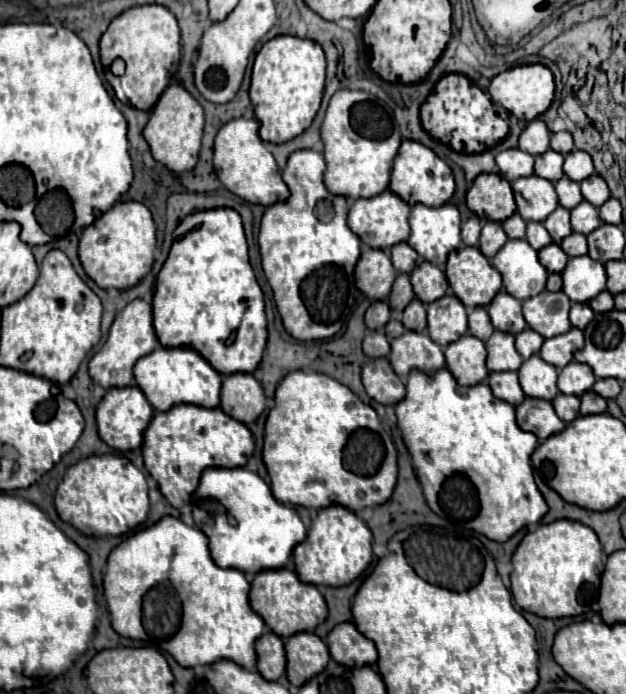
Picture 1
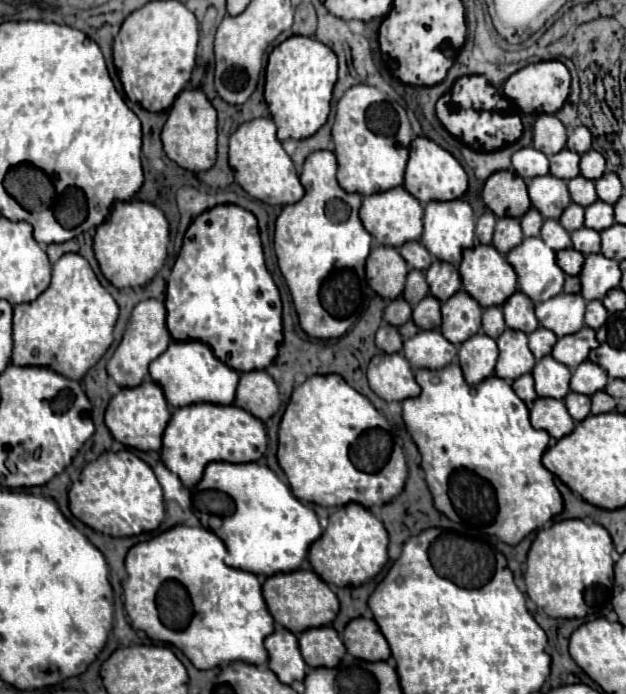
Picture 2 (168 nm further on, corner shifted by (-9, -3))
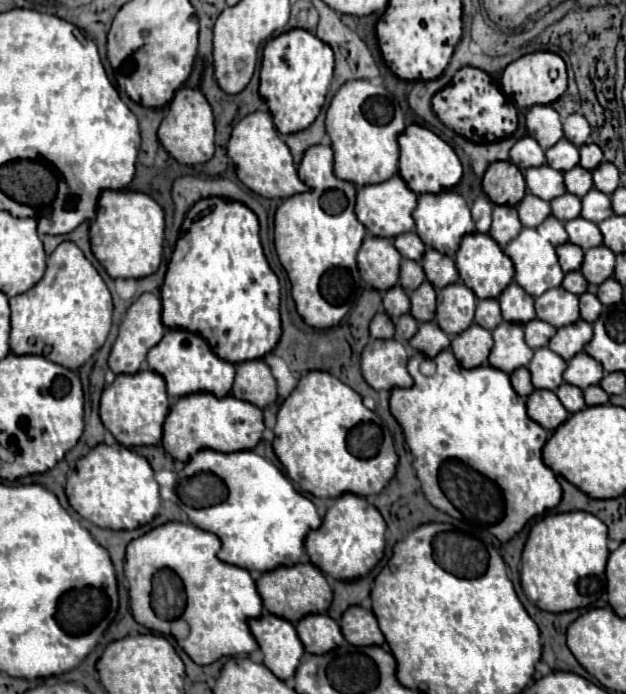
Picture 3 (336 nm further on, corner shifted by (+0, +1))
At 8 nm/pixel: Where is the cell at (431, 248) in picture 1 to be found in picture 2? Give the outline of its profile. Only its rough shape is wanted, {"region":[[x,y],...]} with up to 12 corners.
{"region":[[462,201],[424,205],[422,245],[454,267],[474,247],[474,213]]}

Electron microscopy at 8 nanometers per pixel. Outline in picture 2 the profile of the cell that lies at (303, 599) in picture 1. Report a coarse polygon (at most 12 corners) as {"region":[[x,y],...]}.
{"region":[[314,571],[262,585],[270,615],[294,635],[330,625],[338,599]]}

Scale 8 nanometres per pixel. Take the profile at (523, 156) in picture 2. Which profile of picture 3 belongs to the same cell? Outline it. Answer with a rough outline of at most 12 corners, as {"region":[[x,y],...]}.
{"region":[[533,137],[519,139],[511,161],[521,169],[545,163],[545,151]]}

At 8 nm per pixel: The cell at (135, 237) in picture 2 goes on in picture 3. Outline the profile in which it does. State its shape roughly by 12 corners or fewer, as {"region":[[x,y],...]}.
{"region":[[107,189],[91,251],[113,279],[161,265],[165,215],[139,191]]}

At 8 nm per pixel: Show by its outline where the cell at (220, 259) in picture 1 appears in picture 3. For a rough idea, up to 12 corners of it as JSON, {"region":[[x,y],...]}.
{"region":[[187,211],[163,325],[229,363],[281,337],[279,279],[257,215]]}

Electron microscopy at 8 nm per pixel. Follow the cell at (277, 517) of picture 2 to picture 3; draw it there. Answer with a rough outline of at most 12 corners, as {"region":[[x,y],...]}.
{"region":[[201,449],[179,481],[219,559],[295,565],[313,501],[255,451]]}

